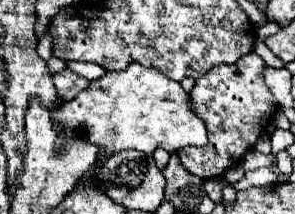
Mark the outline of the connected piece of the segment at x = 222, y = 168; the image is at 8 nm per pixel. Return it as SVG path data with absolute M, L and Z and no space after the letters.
M250 52L248 56L240 58L240 62L226 66L214 66L210 72L200 76L190 92L192 112L204 120L208 130L208 144L206 146L188 146L178 150L178 158L186 170L202 180L212 176L222 176L228 168L232 168L240 156L250 150L270 118L276 114L278 104L262 78L264 60Z

